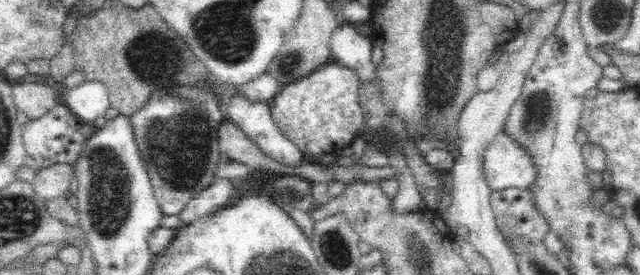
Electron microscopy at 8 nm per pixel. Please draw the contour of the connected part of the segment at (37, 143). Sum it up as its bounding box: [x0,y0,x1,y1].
[22,104,86,169]

